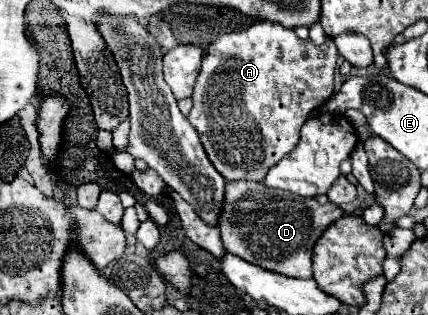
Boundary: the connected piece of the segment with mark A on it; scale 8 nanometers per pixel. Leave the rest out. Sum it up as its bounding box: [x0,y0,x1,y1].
[187,21,337,181]

